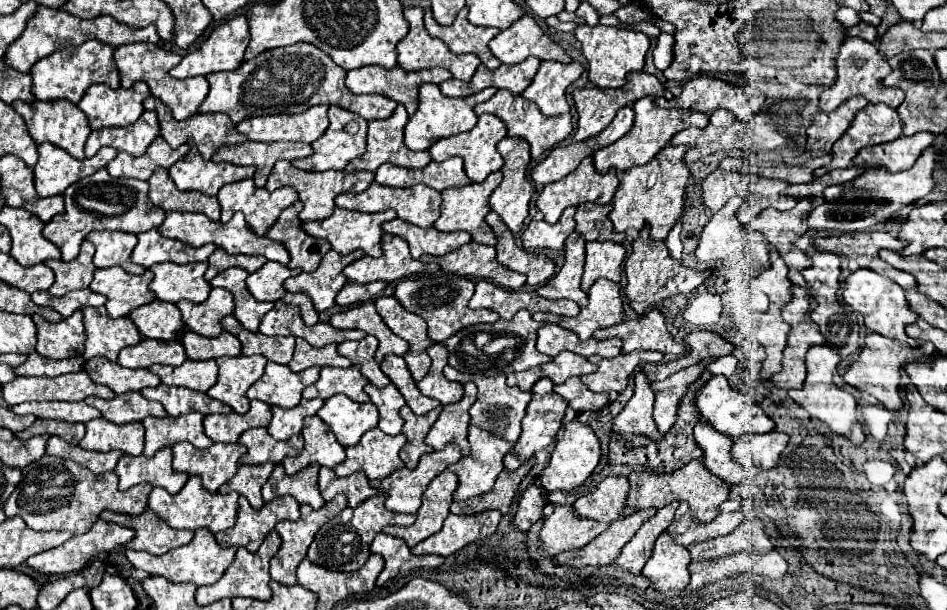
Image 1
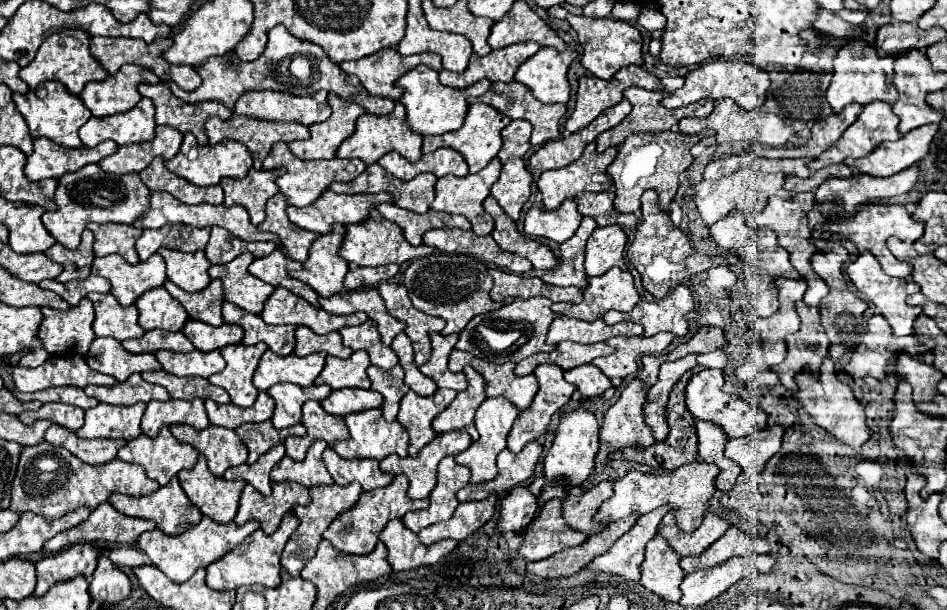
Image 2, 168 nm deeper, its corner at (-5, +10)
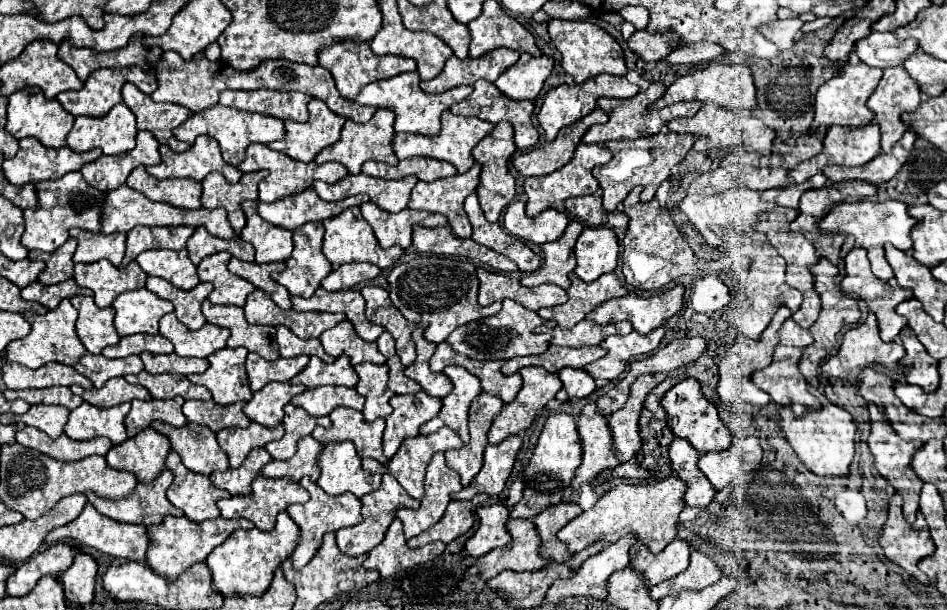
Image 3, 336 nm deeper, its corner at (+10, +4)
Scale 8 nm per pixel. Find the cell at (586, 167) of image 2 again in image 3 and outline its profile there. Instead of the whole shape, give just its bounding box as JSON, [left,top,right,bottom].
[523,144,611,218]

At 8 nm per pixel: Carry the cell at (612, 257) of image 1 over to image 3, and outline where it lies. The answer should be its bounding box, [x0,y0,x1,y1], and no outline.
[575,228,619,282]

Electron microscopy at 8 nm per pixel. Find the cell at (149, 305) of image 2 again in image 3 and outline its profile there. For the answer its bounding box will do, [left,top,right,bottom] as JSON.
[113,288,173,336]

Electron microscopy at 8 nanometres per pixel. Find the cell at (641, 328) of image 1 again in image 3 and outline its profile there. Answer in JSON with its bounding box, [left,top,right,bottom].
[589,284,683,334]

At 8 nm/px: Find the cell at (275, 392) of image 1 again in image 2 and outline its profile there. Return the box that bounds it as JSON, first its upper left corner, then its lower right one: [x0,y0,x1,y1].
[254,350,326,390]

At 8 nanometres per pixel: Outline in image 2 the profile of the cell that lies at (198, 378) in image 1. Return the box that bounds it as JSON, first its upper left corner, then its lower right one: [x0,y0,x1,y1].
[156,350,224,378]

